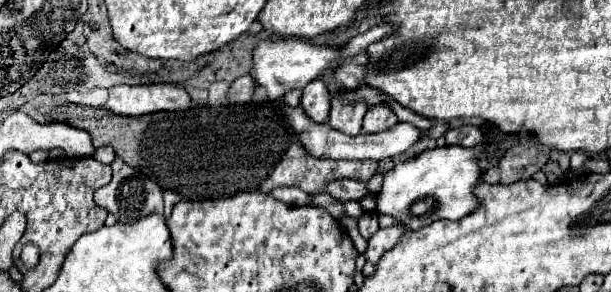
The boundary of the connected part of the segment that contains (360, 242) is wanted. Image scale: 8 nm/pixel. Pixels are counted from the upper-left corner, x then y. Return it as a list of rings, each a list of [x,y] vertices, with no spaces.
[[[347,218],[347,220],[351,220],[351,226],[345,226],[345,222],[341,222],[341,226],[347,230],[347,234],[351,236],[351,240],[353,240],[353,244],[355,244],[355,248],[357,248],[357,252],[359,254],[365,254],[365,250],[367,250],[367,240],[359,234],[359,230],[357,230],[357,222],[353,220],[353,218]]]

